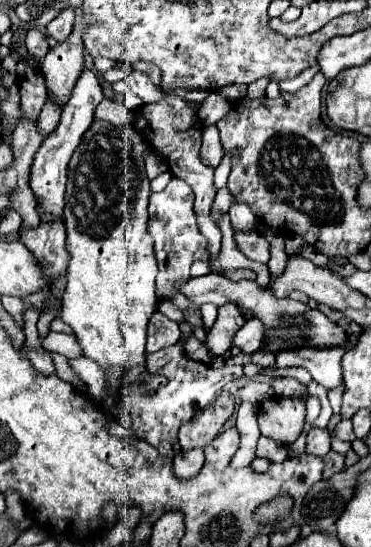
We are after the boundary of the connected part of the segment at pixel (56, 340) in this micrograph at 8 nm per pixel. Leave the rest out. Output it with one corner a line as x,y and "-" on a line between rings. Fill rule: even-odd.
50,331
48,337
42,341
42,347
44,349
50,349
50,351
56,351
56,353
62,353
64,357
80,357
82,351
76,343
76,337
74,335
66,335
66,333
54,333

